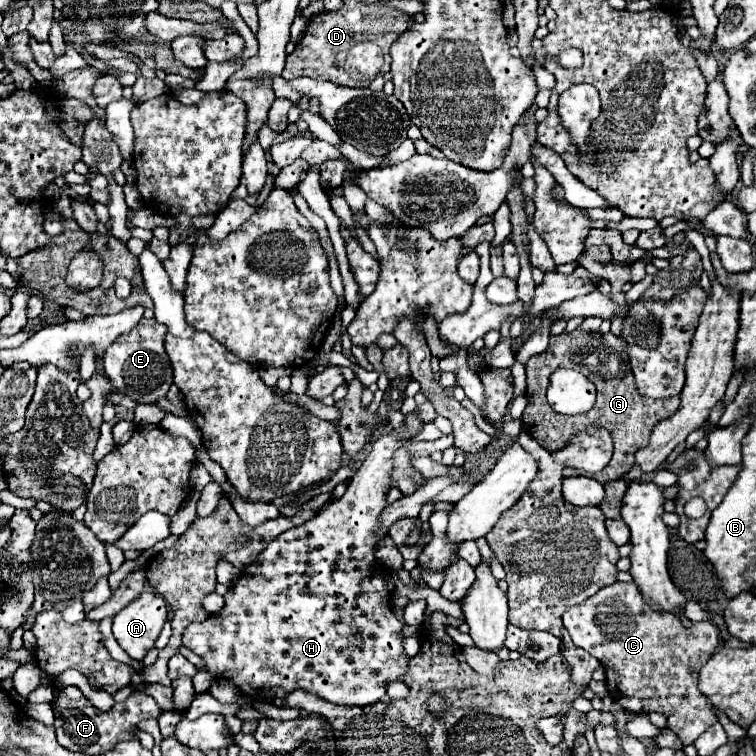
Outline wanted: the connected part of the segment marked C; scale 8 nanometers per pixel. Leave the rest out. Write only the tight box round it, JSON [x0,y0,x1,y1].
[562,581,720,745]

